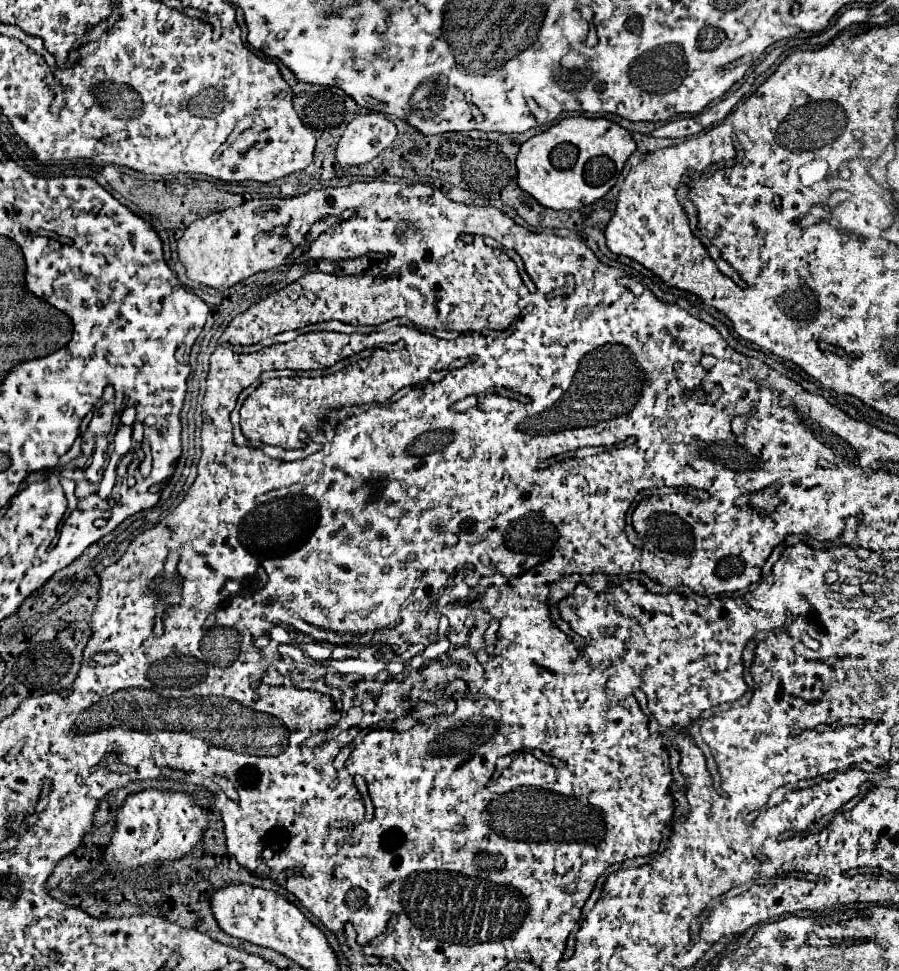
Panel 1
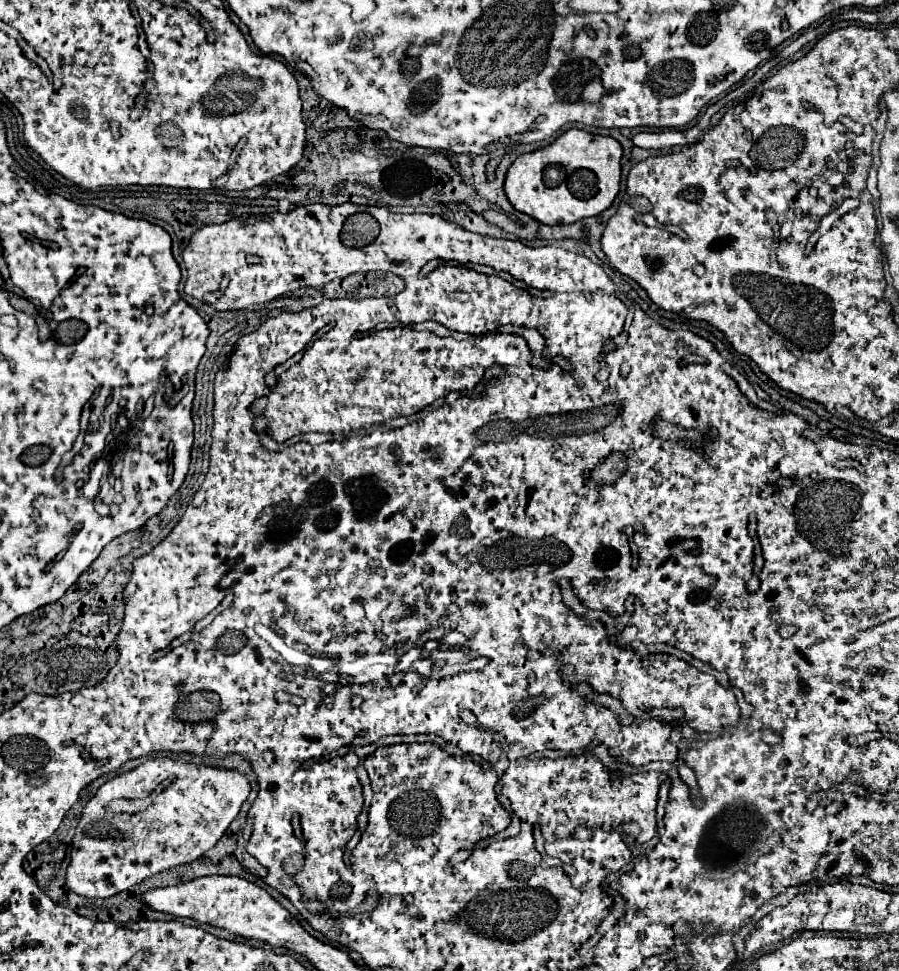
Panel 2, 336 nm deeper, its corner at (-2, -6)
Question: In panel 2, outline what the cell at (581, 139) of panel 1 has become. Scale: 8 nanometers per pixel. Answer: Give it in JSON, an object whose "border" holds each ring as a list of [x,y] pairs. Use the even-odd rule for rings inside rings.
{"border":[[[567,130],[549,146],[519,156],[507,172],[505,194],[515,210],[541,224],[571,224],[607,210],[619,194],[621,144],[609,136]]]}

